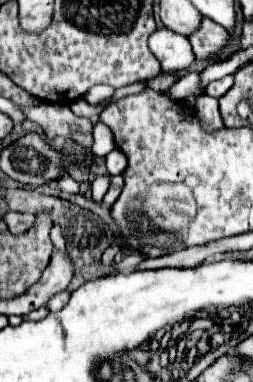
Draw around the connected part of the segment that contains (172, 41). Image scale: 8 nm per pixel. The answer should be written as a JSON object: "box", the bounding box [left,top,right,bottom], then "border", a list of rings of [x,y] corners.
{"box":[149,29,195,73],"border":[[[157,29],[149,37],[149,47],[159,59],[163,71],[185,73],[195,61],[195,53],[191,49],[189,39],[169,29]]]}

